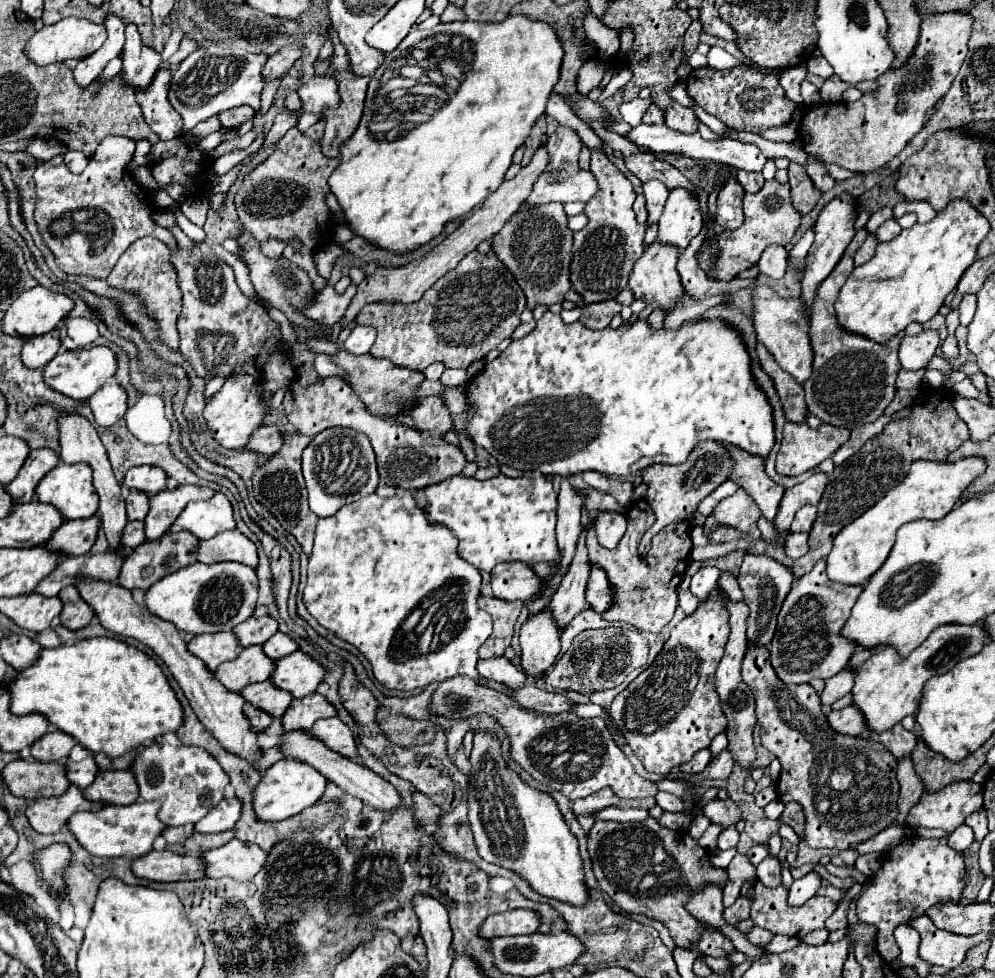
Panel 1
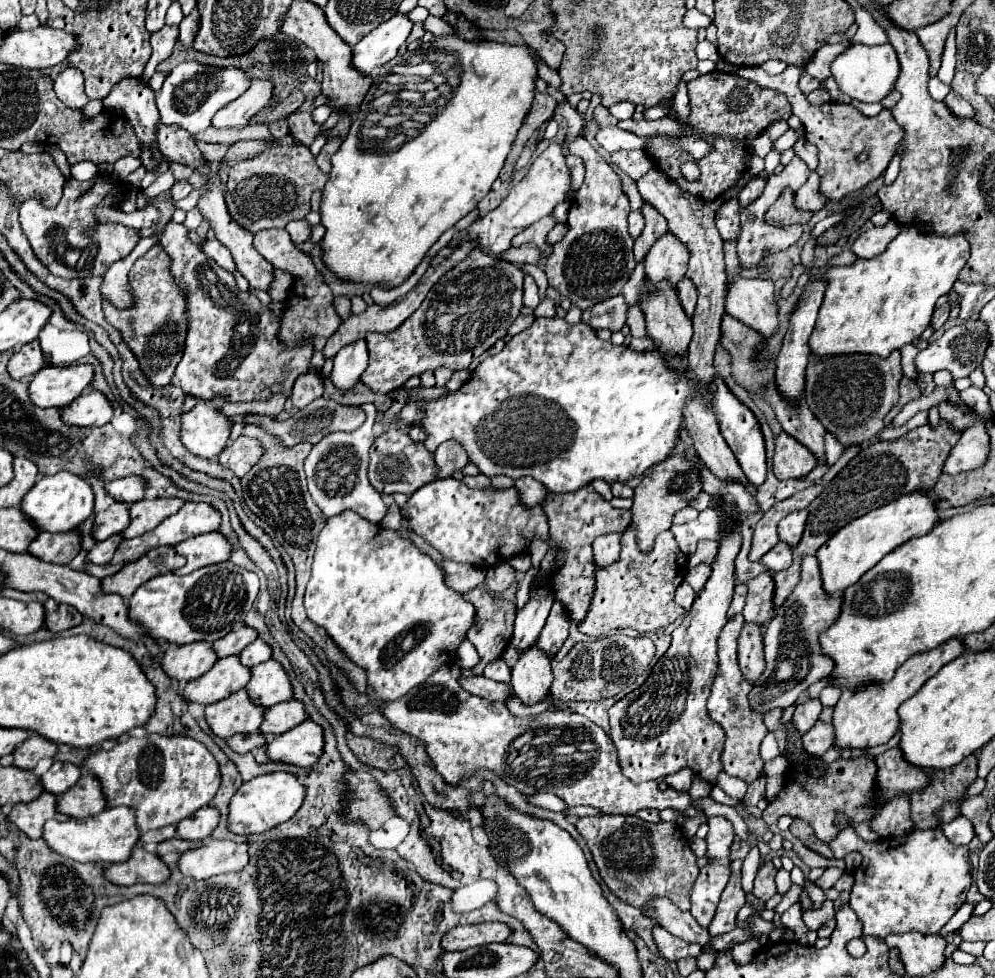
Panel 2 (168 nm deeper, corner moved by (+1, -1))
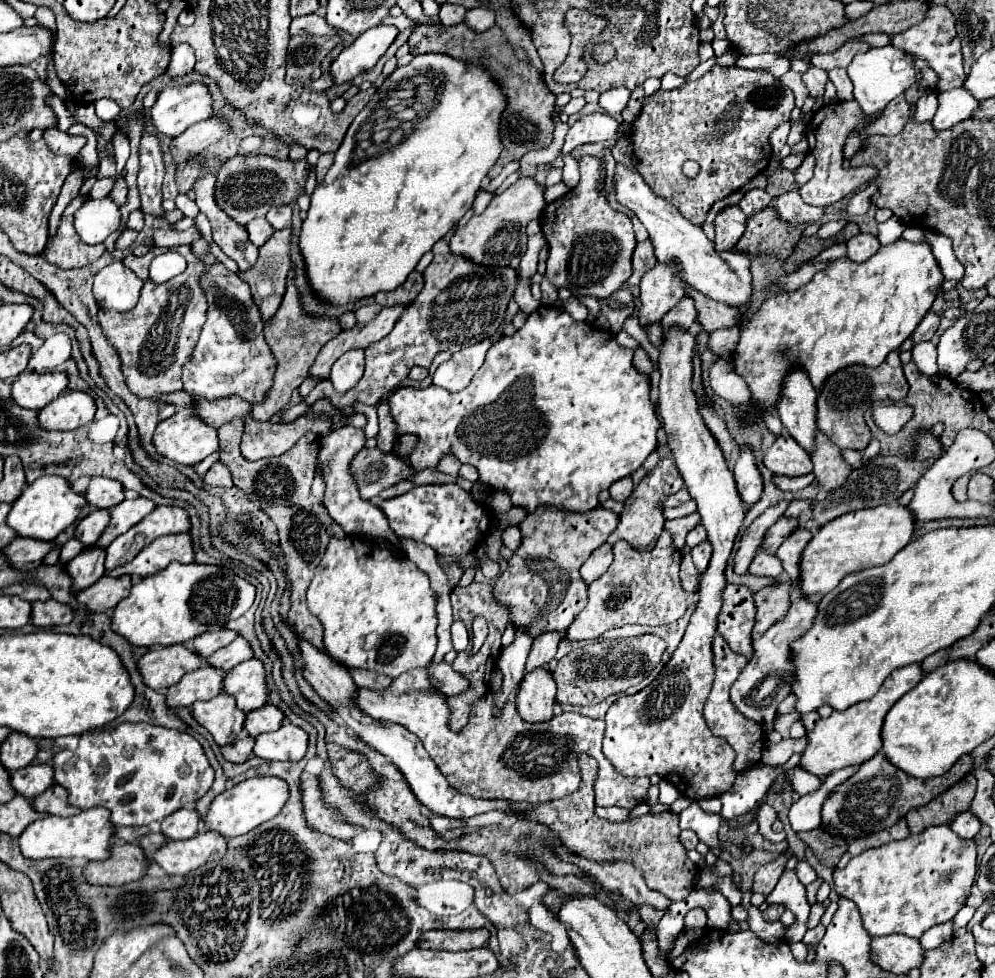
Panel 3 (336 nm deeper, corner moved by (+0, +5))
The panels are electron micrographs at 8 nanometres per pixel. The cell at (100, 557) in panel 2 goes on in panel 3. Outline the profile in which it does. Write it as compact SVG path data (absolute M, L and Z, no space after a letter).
M86 549L66 563L66 573L72 577L74 593L94 585L104 575L104 549Z

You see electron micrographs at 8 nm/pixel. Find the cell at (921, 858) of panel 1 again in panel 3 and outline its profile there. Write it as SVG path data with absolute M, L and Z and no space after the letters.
M930 827L904 841L860 853L844 869L834 869L832 877L834 891L856 903L872 937L892 933L920 937L930 927L950 921L966 905L976 867L974 841L960 839L950 827Z

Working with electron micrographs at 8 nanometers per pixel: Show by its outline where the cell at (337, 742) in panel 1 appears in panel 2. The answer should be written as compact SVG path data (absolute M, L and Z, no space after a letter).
M305 721L295 729L273 737L267 745L271 761L285 761L297 767L313 767L323 751L323 727L315 721Z

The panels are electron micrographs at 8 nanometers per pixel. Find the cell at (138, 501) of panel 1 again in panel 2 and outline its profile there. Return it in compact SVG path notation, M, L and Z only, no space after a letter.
M111 503L109 509L99 513L95 517L95 527L93 527L93 537L97 541L103 541L115 533L125 531L129 527L129 505L127 503Z

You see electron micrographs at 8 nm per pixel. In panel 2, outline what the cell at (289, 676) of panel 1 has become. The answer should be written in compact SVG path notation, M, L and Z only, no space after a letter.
M275 659L267 663L259 663L251 669L251 681L247 685L249 697L253 703L261 707L271 707L281 701L293 699L293 685L289 681L289 673Z

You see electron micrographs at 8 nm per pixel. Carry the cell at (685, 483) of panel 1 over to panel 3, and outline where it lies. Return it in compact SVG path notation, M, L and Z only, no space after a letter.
M666 457L662 459L642 481L640 485L632 491L632 495L624 501L624 511L620 513L620 521L618 521L618 527L614 529L614 533L608 537L608 543L616 543L616 541L626 541L630 543L630 547L634 547L636 551L650 551L654 541L660 537L662 529L664 529L664 517L662 517L662 509L660 509L660 503L664 501L664 497L676 493L680 487L684 485L676 465L674 465L674 459L672 457Z

